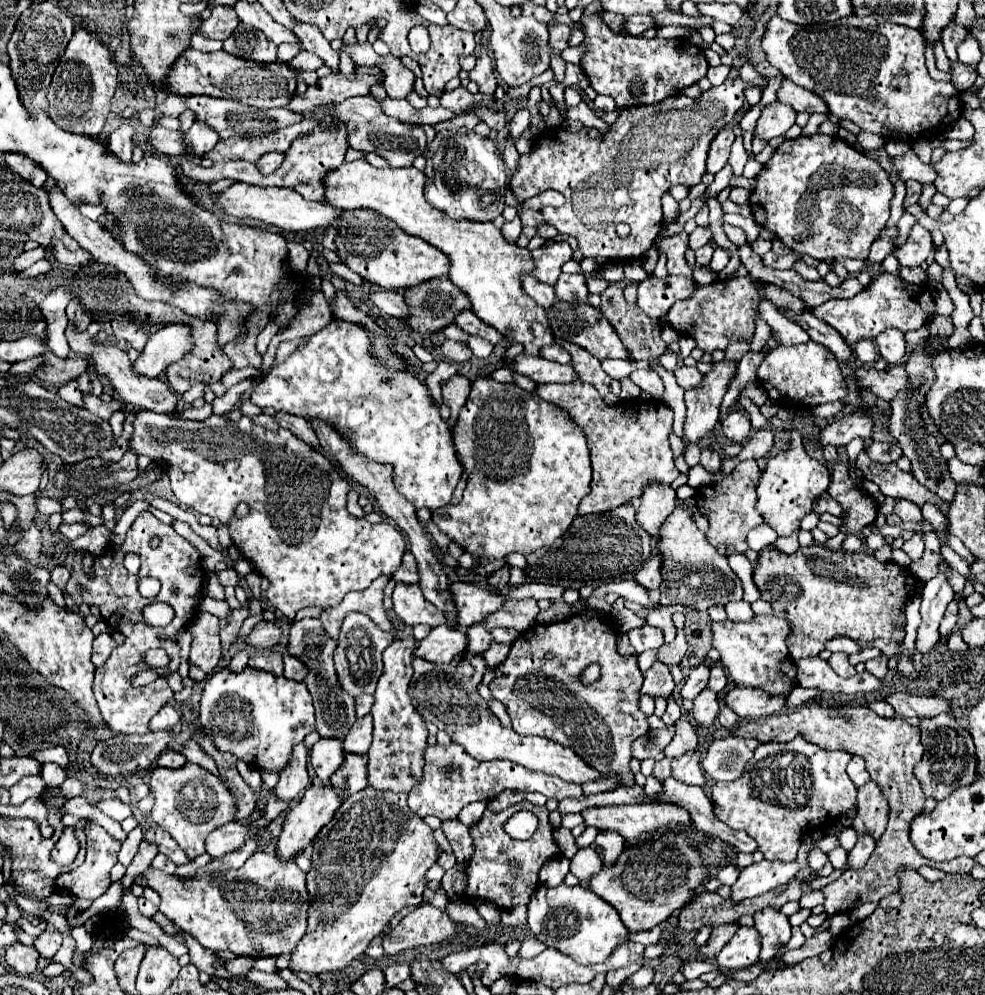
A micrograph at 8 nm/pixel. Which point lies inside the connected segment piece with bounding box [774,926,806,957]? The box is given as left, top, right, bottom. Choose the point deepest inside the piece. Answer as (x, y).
(797, 939)

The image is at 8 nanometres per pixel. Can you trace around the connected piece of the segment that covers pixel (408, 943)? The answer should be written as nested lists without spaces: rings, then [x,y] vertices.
[[[422,905],[410,915],[406,915],[384,939],[382,947],[386,955],[396,955],[418,945],[444,943],[446,939],[456,937],[458,929],[448,919],[446,913],[432,905]]]

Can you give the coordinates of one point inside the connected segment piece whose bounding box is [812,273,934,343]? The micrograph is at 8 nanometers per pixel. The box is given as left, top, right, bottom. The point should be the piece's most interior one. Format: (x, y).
(888, 302)

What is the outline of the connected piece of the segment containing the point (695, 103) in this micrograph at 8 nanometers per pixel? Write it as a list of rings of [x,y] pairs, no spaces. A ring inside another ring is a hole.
[[[728,77],[720,87],[710,87],[698,99],[690,99],[684,93],[678,93],[656,105],[620,109],[618,119],[600,141],[588,137],[588,127],[582,127],[576,133],[570,133],[566,127],[546,129],[534,139],[530,153],[520,155],[518,167],[510,177],[508,187],[514,191],[521,204],[534,195],[544,193],[546,189],[560,191],[566,197],[566,205],[560,209],[544,207],[542,215],[562,235],[576,237],[584,257],[592,257],[596,259],[596,263],[640,259],[654,245],[654,239],[662,229],[662,195],[672,185],[694,187],[700,183],[702,175],[706,173],[706,155],[710,143],[714,135],[718,135],[722,127],[730,125],[734,115],[740,111],[746,87],[748,83],[740,77]],[[618,223],[630,225],[632,231],[626,239],[620,239],[616,235]]]

